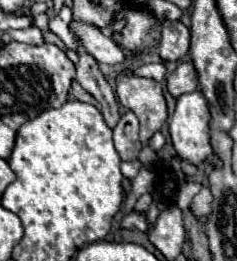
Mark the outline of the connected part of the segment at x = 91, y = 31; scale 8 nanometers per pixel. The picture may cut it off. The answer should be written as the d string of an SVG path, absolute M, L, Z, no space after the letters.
M71 21L69 31L79 39L85 51L89 51L89 55L93 55L99 63L117 65L125 61L125 51L111 37L103 35L97 25L85 21Z

